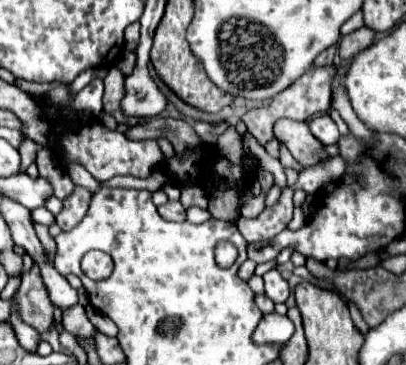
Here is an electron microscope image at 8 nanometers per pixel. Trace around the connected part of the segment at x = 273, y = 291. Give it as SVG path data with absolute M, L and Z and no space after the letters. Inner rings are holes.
M276 269L264 273L264 295L270 297L274 303L284 303L288 299L288 283L280 277Z

